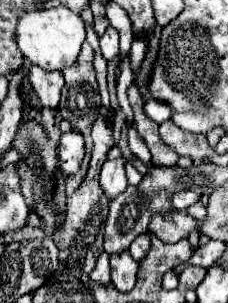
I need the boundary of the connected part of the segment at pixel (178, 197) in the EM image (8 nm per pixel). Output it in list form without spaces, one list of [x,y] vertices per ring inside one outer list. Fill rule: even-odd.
[[[180,191],[180,193],[174,193],[174,195],[170,197],[170,203],[172,203],[172,209],[184,211],[184,209],[188,209],[190,205],[194,205],[198,199],[200,199],[200,195],[196,195],[194,191]]]

